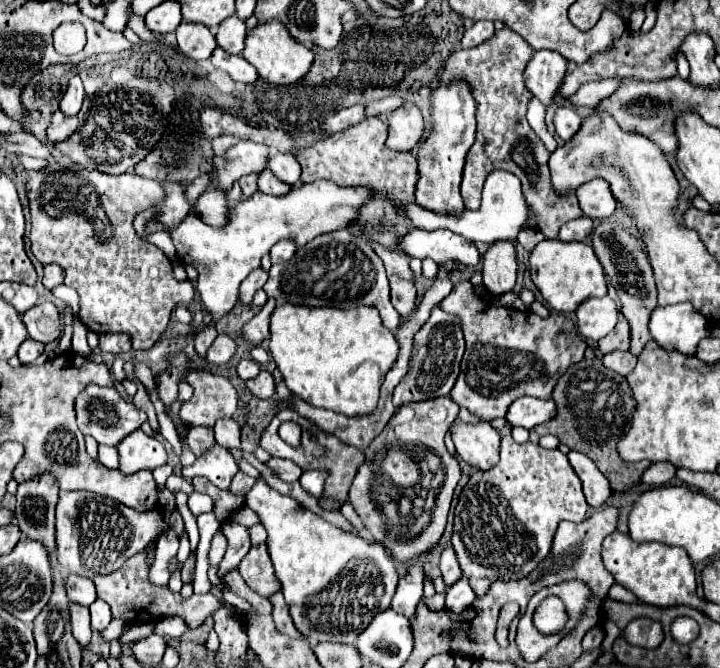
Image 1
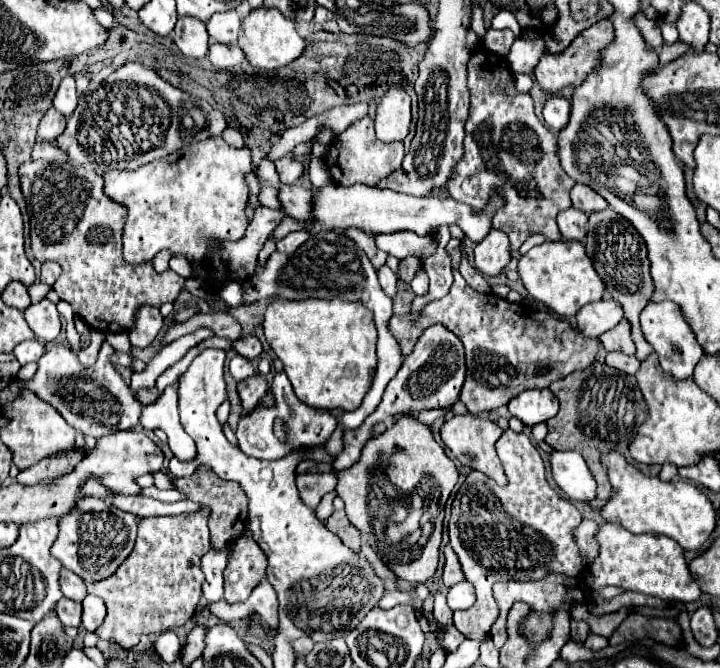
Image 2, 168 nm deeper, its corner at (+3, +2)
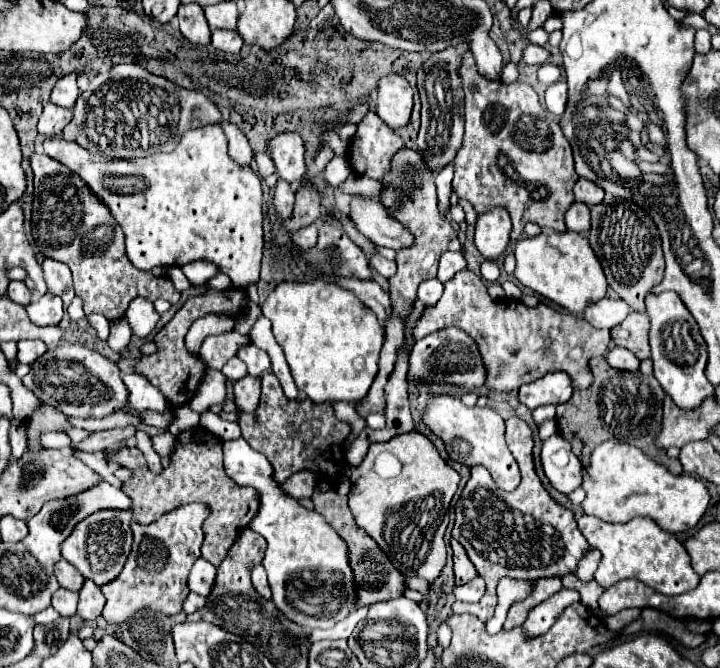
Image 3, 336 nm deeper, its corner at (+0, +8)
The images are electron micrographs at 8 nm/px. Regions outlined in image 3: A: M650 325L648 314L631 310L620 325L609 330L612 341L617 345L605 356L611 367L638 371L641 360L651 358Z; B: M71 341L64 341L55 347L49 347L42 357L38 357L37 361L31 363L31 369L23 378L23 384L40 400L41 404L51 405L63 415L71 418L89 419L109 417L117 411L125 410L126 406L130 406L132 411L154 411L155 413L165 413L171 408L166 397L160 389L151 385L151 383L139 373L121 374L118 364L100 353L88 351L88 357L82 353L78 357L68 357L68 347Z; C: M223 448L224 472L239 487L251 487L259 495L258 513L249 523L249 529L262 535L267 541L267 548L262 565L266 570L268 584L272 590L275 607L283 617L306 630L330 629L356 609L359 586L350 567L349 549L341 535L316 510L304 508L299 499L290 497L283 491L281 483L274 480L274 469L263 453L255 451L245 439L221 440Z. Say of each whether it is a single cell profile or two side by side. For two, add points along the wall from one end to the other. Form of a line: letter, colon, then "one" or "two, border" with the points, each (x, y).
A: two, border (617, 346), (627, 348), (640, 360)
B: two, border (121, 374), (121, 379), (127, 389), (129, 405)
C: one

